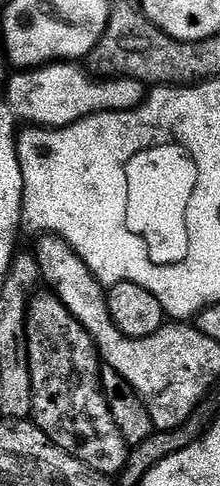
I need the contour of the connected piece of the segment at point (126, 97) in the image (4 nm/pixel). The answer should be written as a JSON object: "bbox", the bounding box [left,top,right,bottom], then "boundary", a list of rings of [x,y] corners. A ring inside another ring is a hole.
{"bbox":[16,61,146,128],"boundary":[[[71,61],[53,62],[17,74],[20,75],[16,82],[24,93],[24,114],[32,121],[29,123],[40,128],[69,126],[92,114],[100,114],[103,110],[127,110],[143,106],[146,101],[145,83],[139,82],[137,78],[112,76],[101,80],[89,73],[83,65]]]}

